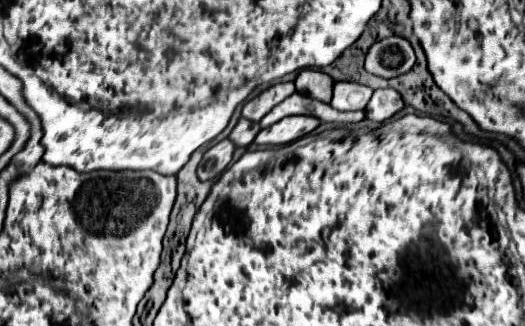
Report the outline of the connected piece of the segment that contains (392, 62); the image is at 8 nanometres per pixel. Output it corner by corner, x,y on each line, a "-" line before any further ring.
390,36
374,42
366,54
364,70
382,78
406,74
416,62
410,42
402,36

